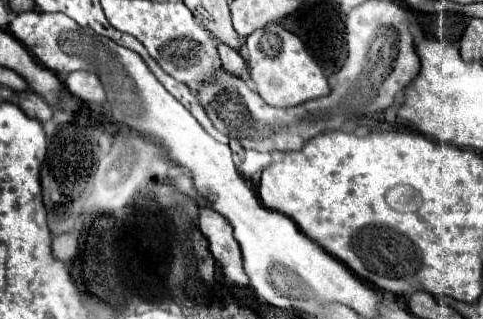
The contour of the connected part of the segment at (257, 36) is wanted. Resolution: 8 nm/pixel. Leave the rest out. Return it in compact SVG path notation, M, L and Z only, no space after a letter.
M269 23L247 37L247 65L257 93L273 107L295 107L309 99L329 95L323 69L307 53L303 41L277 23Z

